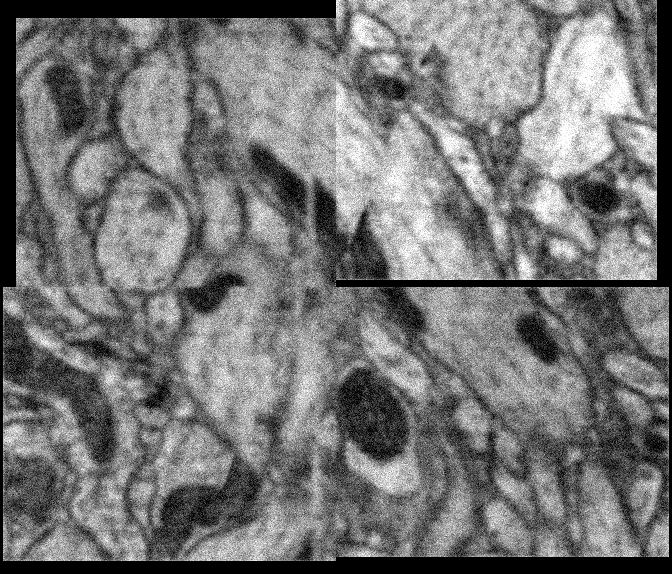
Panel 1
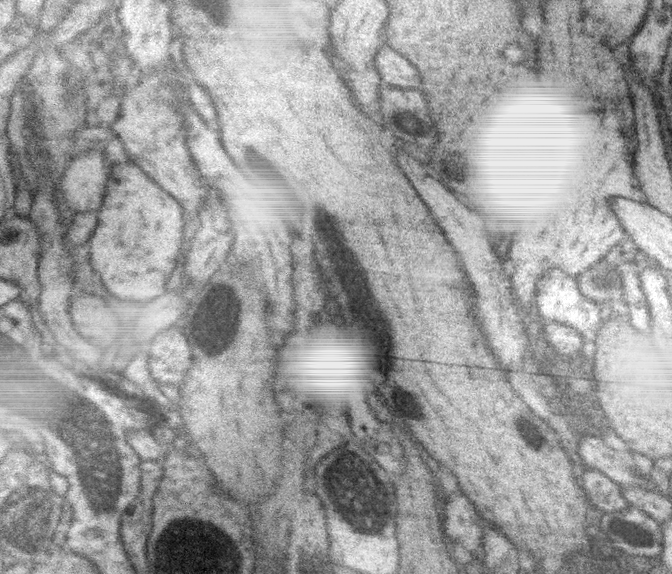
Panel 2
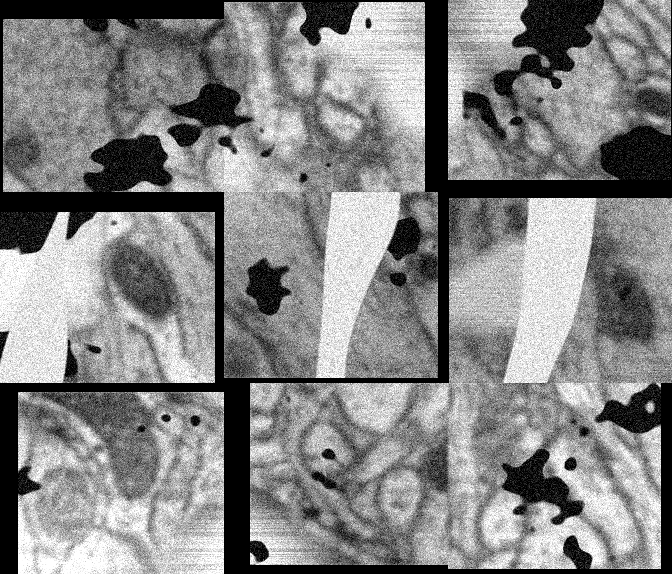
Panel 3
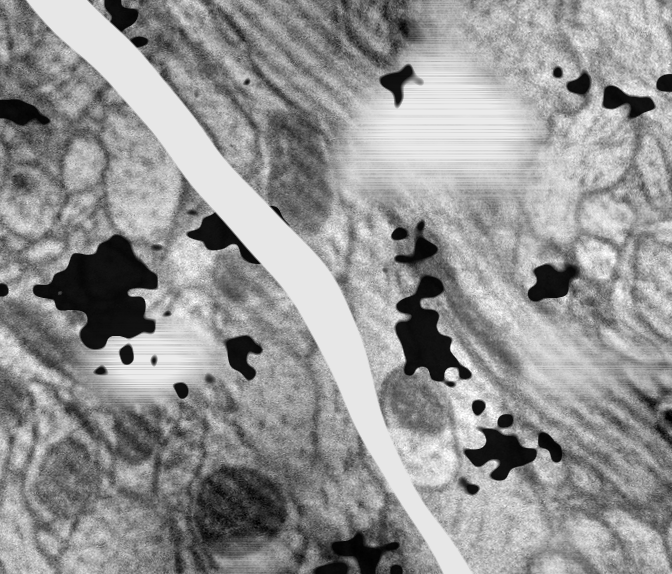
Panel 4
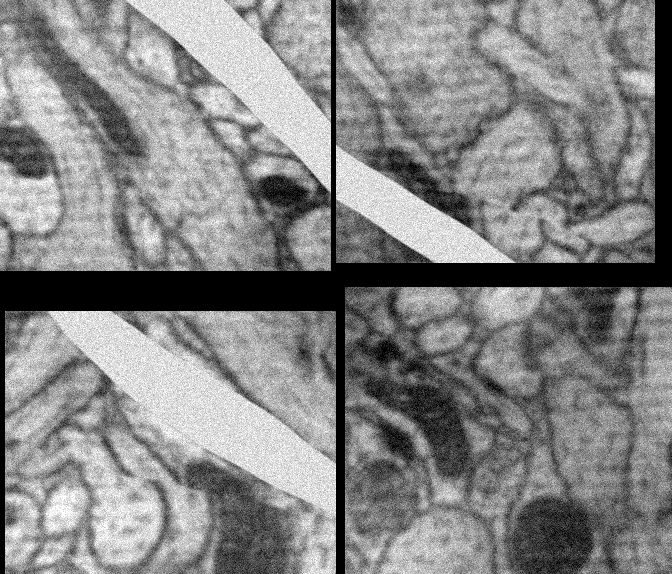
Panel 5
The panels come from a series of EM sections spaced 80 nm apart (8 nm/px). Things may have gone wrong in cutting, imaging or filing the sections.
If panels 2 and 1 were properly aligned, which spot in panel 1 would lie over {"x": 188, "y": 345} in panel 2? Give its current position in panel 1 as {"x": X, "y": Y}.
{"x": 182, "y": 308}

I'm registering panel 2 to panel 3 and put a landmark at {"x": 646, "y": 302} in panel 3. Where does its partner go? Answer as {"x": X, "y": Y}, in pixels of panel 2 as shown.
{"x": 388, "y": 331}

